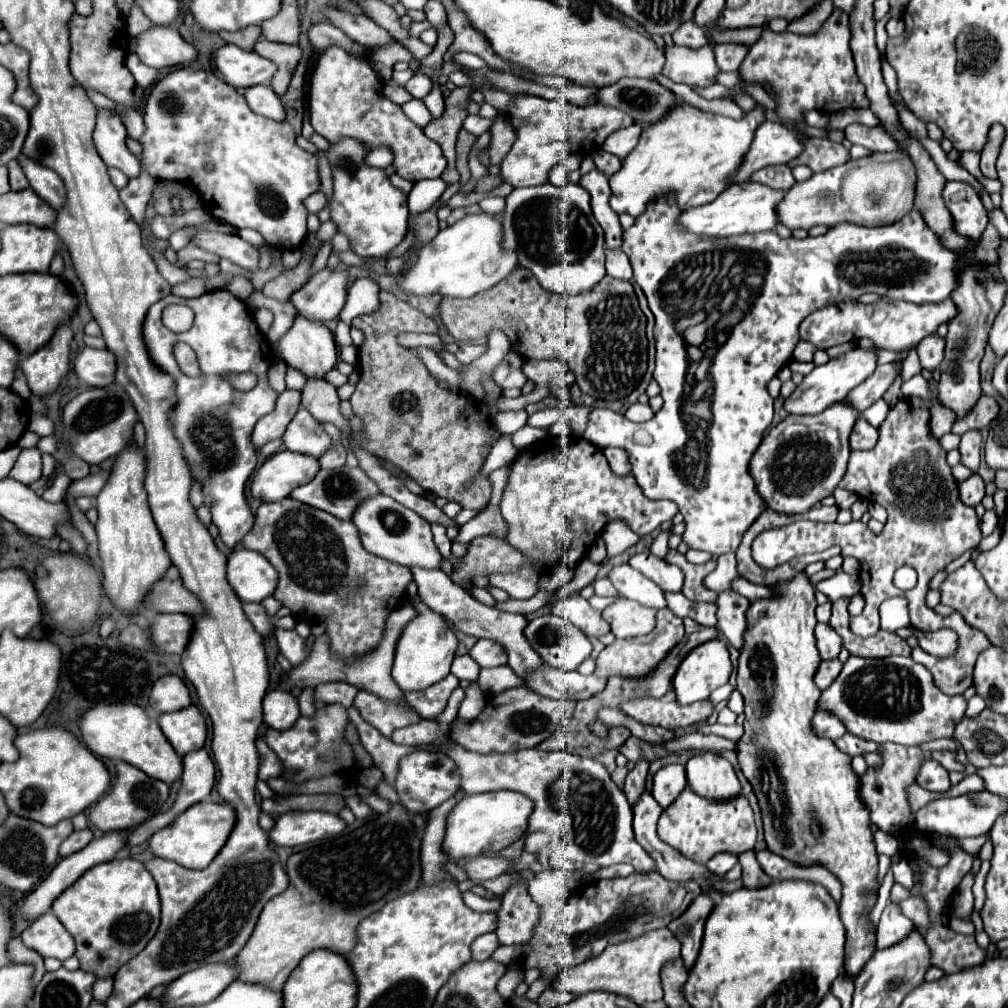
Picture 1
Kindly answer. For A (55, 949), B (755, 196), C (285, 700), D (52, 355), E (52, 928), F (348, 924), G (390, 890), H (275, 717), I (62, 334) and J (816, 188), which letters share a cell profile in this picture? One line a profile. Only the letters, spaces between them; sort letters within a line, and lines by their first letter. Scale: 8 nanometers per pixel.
A E
B
C H
D I
F G
J

